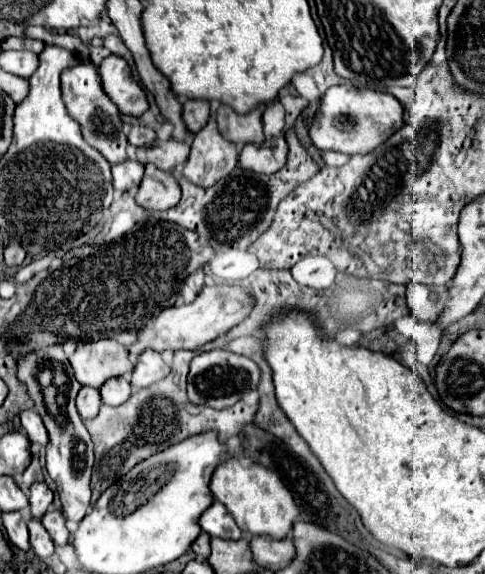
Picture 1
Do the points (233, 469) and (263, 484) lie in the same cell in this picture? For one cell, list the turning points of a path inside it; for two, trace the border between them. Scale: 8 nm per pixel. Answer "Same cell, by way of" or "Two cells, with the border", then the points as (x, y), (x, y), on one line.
Same cell, by way of (252, 471)

